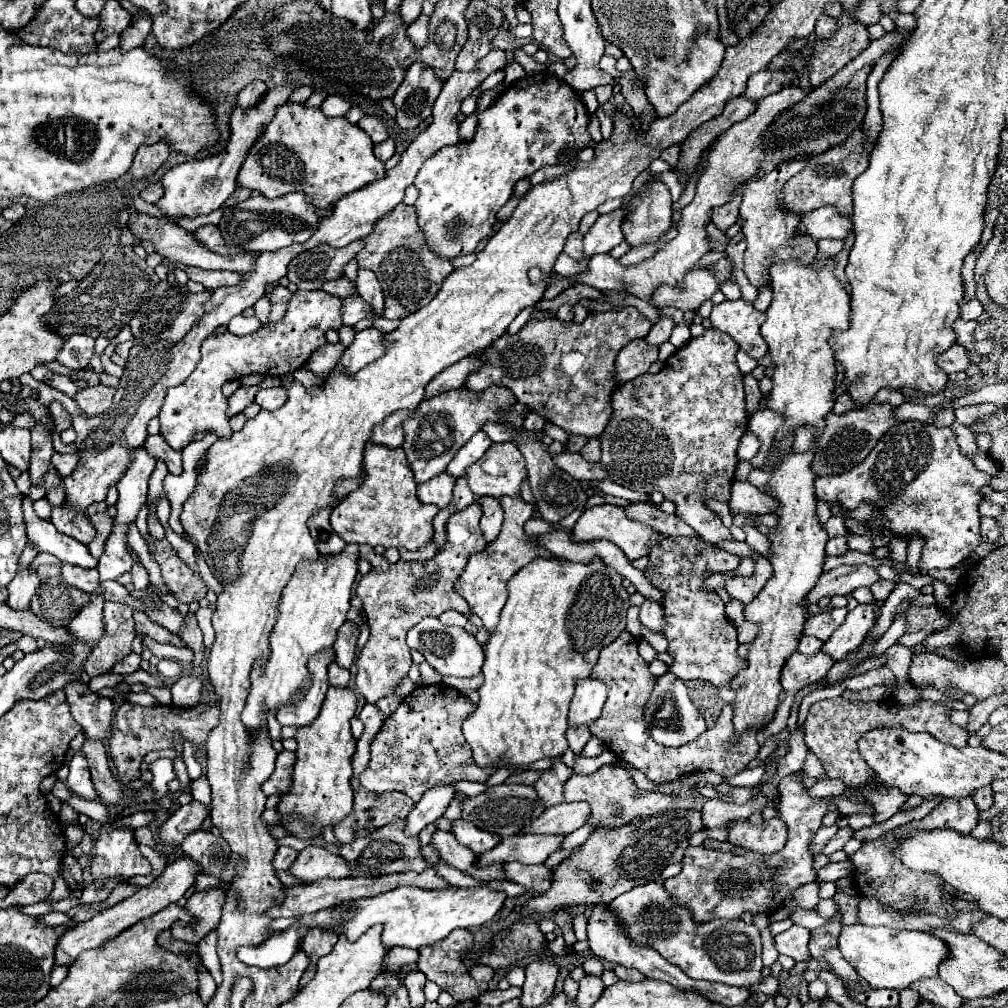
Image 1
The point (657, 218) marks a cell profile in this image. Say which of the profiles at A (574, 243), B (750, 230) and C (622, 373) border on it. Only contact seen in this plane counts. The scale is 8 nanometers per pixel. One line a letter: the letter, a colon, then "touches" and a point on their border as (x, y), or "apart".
A: apart
B: apart
C: apart

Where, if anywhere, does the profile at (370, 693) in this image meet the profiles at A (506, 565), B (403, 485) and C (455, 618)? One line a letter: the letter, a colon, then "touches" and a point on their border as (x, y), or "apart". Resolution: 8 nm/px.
A: touches (460, 576)
B: touches (367, 544)
C: touches (455, 610)

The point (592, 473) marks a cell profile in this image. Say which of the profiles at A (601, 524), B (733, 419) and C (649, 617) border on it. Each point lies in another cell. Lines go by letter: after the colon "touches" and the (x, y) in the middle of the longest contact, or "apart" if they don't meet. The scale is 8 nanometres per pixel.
A: apart
B: touches (605, 467)
C: apart

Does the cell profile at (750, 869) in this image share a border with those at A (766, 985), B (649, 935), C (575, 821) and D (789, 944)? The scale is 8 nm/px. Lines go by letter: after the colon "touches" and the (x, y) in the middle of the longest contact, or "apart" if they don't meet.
A: apart
B: touches (691, 910)
C: apart
D: touches (803, 927)

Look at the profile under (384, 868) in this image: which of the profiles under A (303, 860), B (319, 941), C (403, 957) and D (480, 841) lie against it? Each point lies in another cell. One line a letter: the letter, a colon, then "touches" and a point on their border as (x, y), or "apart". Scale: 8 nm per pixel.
A: touches (345, 863)
B: apart
C: apart
D: apart

